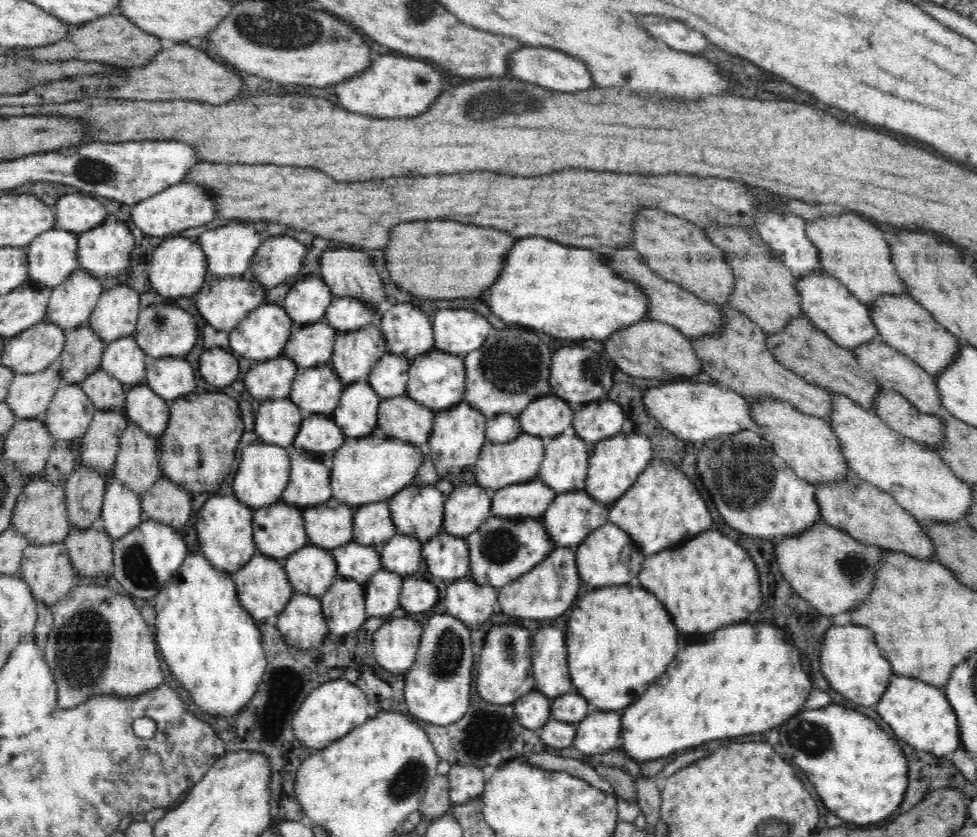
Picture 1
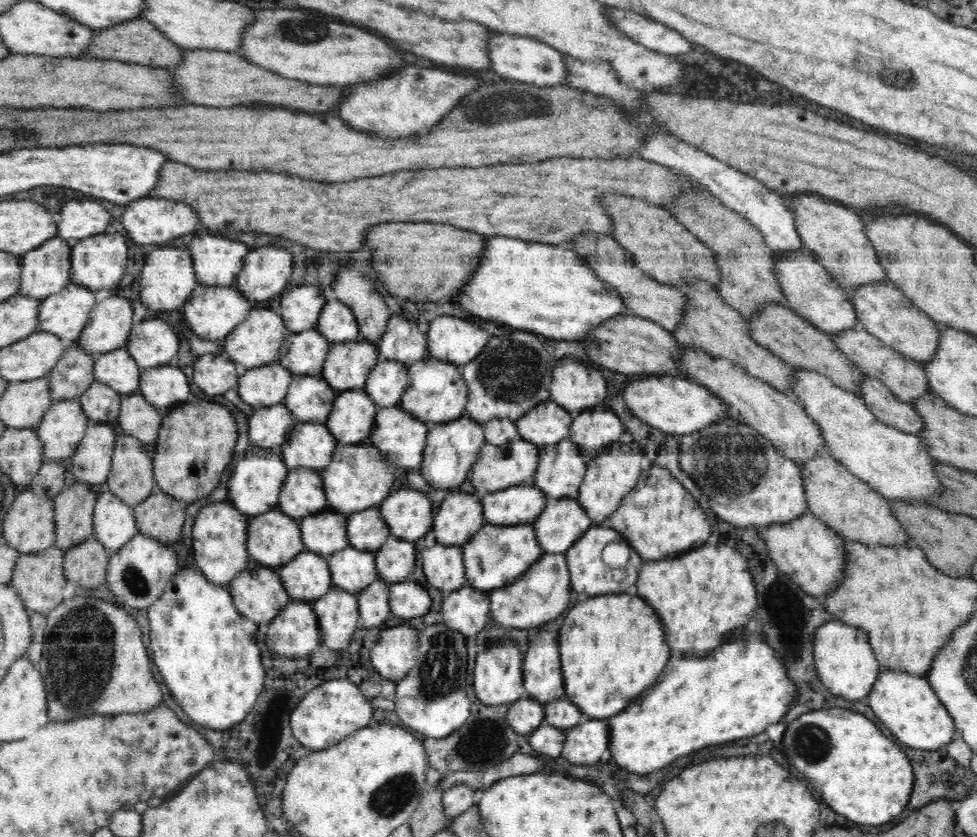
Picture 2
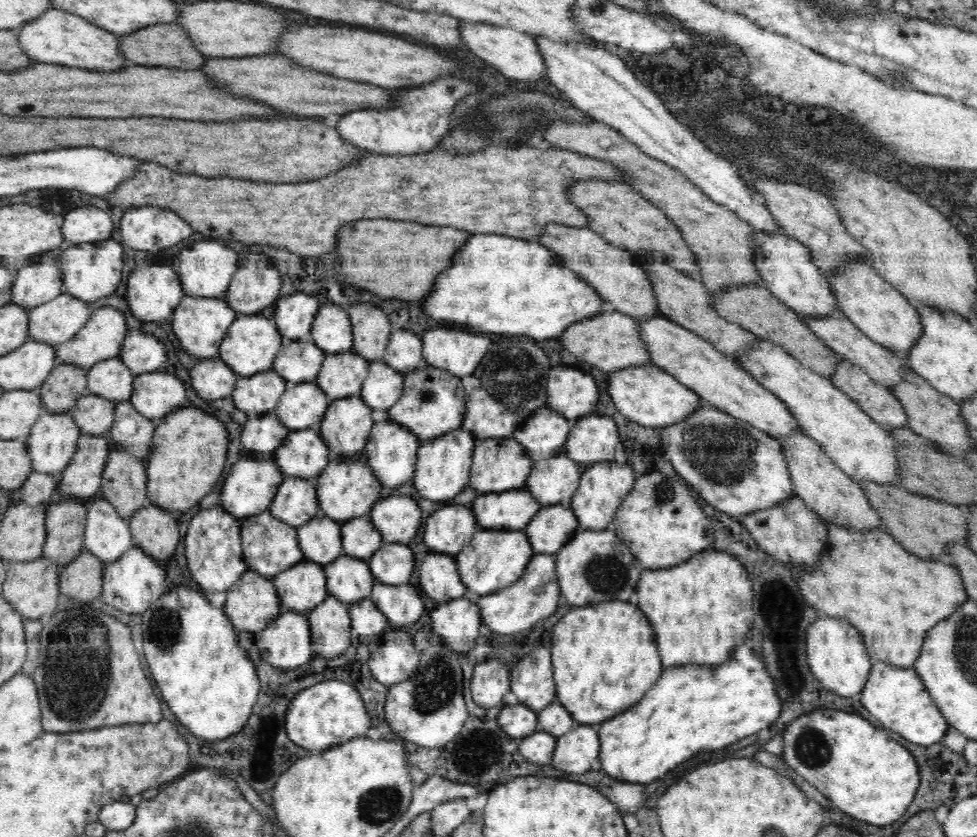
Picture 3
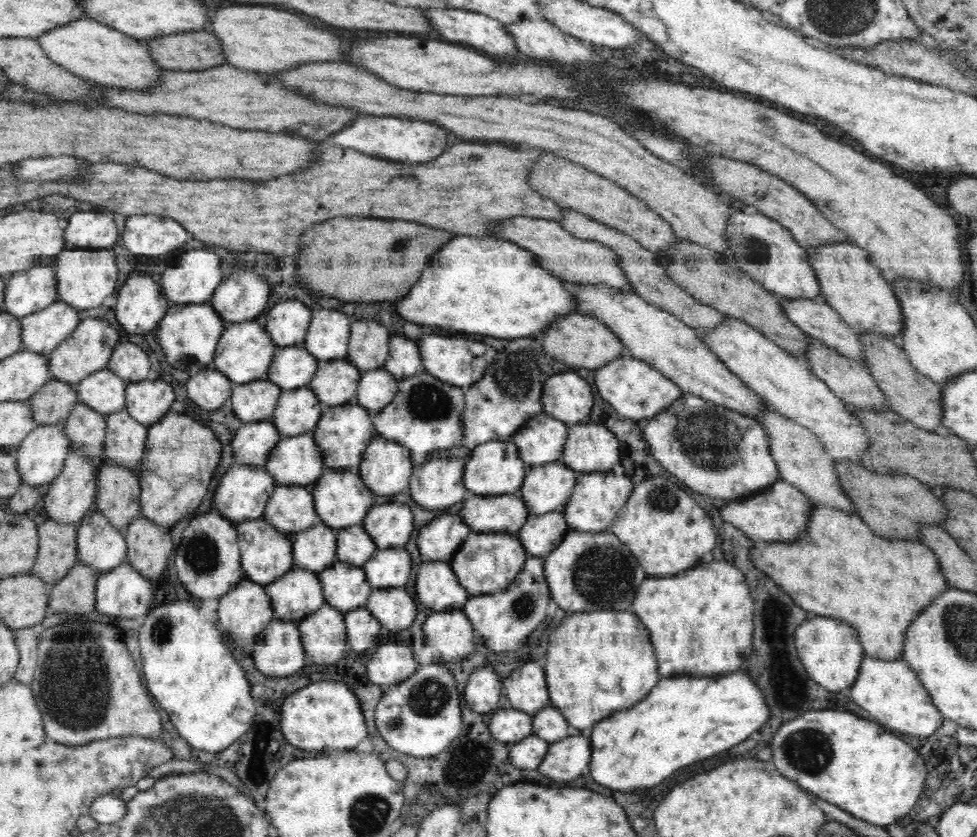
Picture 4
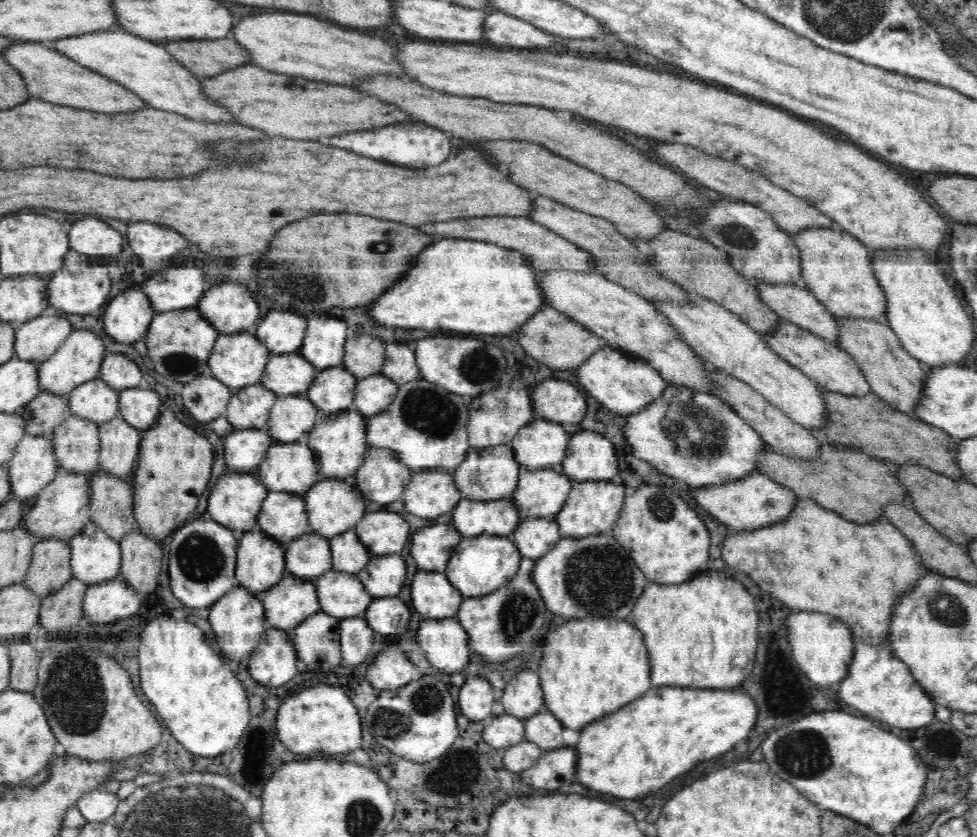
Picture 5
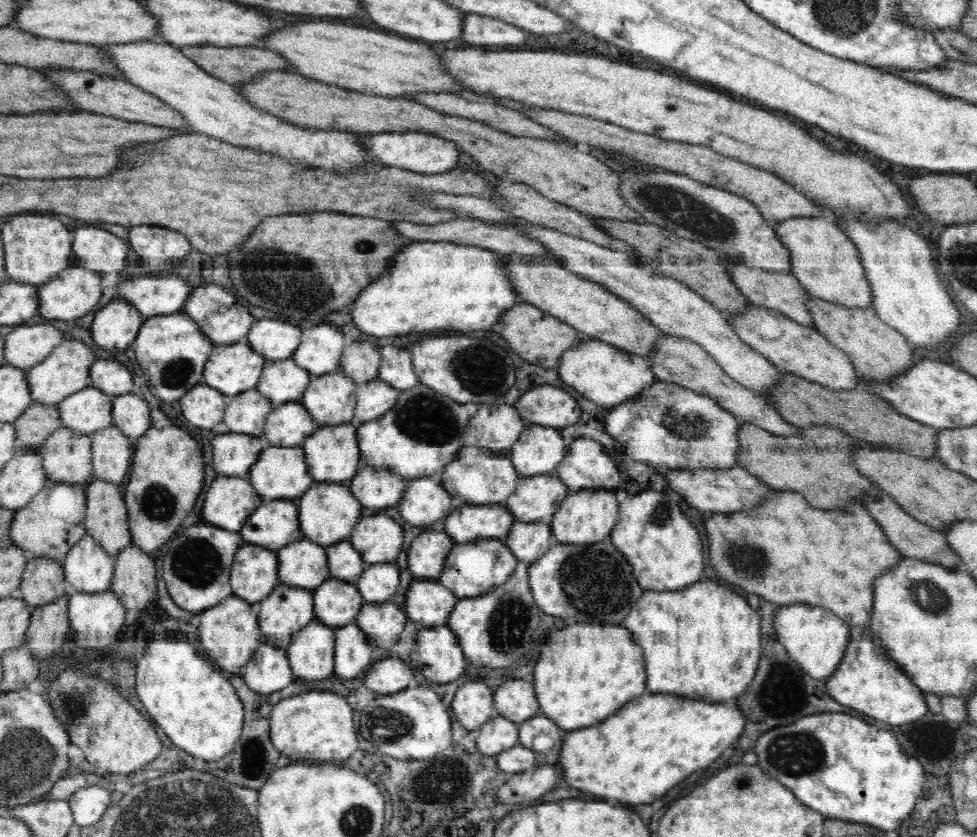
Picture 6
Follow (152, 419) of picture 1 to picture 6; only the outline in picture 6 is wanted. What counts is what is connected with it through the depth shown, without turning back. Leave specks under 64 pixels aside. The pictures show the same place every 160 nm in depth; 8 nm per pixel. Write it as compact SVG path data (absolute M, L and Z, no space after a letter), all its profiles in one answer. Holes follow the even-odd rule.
M108 427L90 433L92 439L92 474L94 478L120 483L129 474L134 441L122 435L118 427Z

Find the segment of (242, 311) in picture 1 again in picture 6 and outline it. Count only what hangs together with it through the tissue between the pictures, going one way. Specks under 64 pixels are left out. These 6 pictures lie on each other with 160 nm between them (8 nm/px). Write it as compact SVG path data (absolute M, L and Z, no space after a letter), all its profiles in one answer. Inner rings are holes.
M182 312L150 317L143 321L136 337L131 345L136 353L136 361L143 370L150 391L162 402L178 401L193 386L203 381L203 370L213 343L194 319Z

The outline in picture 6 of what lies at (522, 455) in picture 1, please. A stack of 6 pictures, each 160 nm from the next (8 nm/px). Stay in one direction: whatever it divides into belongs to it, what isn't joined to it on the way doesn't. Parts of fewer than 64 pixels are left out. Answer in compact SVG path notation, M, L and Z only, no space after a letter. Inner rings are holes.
M464 446L457 457L444 466L438 476L442 487L452 498L462 500L466 505L502 505L506 507L508 497L516 488L519 474L515 472L510 450L490 451L482 447Z

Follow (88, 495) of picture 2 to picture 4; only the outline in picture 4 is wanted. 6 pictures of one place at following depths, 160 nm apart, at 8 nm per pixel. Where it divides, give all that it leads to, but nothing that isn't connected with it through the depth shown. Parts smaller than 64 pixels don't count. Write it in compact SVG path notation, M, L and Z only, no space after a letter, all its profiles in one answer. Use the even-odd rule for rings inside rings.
M46 519L38 528L38 552L30 572L52 586L76 564L78 525Z

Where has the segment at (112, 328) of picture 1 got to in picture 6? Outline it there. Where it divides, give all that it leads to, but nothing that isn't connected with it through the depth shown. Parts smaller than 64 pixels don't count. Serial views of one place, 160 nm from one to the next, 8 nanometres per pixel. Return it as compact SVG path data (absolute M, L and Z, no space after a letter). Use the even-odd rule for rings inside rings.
M64 340L42 362L27 370L26 383L33 402L44 405L56 405L67 396L90 387L90 368L96 355L82 340Z

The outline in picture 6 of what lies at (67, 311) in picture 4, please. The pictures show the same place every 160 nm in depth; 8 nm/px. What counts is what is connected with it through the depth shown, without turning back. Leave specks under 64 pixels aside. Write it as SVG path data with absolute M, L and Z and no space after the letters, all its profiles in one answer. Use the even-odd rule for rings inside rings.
M22 324L4 331L8 365L28 370L62 343L62 331L50 324Z

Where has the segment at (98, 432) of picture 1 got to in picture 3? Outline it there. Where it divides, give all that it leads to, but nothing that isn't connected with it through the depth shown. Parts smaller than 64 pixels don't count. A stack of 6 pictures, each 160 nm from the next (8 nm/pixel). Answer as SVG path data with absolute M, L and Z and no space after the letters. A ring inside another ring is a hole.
M81 433L77 442L76 452L73 454L70 464L68 464L58 477L57 490L51 501L76 499L76 501L88 504L94 498L99 497L102 474L111 447L111 439L108 436L101 437Z

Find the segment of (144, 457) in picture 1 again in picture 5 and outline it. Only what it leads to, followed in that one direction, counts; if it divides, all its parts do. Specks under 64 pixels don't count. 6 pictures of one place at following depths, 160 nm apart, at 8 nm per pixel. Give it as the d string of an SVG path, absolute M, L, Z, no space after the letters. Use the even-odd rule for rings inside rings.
M101 472L90 479L90 518L110 538L118 541L129 532L138 531L138 521L134 516L134 491L132 485L124 479L112 475L112 473Z

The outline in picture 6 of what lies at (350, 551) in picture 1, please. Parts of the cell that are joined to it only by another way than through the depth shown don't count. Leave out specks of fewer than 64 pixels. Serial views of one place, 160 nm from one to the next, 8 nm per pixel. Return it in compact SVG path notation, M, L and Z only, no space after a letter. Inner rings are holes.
M336 578L314 588L313 599L316 620L334 629L354 622L364 605L354 583Z

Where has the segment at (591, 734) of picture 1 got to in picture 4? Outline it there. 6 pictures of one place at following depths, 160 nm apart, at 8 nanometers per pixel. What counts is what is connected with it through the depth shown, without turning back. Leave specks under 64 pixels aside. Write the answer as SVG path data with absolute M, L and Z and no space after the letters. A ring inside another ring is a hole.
M568 735L549 743L546 757L539 767L540 772L558 782L574 780L578 776L591 776L590 754L590 737Z

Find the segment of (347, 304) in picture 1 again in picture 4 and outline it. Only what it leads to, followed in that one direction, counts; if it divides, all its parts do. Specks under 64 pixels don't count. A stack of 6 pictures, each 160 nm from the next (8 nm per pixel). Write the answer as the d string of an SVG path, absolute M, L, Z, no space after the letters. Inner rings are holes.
M317 308L313 312L304 347L318 360L346 359L352 323L351 318L342 312Z

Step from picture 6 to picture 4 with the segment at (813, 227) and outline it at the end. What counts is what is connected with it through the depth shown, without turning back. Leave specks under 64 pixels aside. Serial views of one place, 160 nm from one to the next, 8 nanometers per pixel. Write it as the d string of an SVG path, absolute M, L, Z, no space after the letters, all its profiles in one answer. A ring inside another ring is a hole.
M852 241L832 242L832 244L824 244L822 248L816 248L814 252L810 253L809 262L814 267L814 273L821 285L821 296L831 308L840 314L843 322L853 328L854 333L860 335L866 332L875 332L876 334L887 334L898 340L902 338L905 319L900 302L893 292L892 282L885 280L881 270L871 263L867 250L860 248Z

